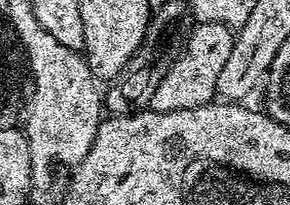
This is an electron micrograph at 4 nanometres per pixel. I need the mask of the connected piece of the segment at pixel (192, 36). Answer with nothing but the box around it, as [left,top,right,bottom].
[147,21,234,112]

